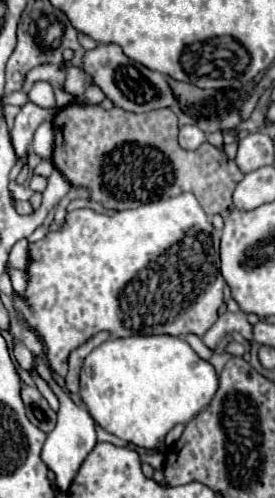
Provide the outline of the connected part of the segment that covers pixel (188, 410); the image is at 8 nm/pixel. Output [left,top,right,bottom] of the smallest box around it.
[81,335,219,449]

